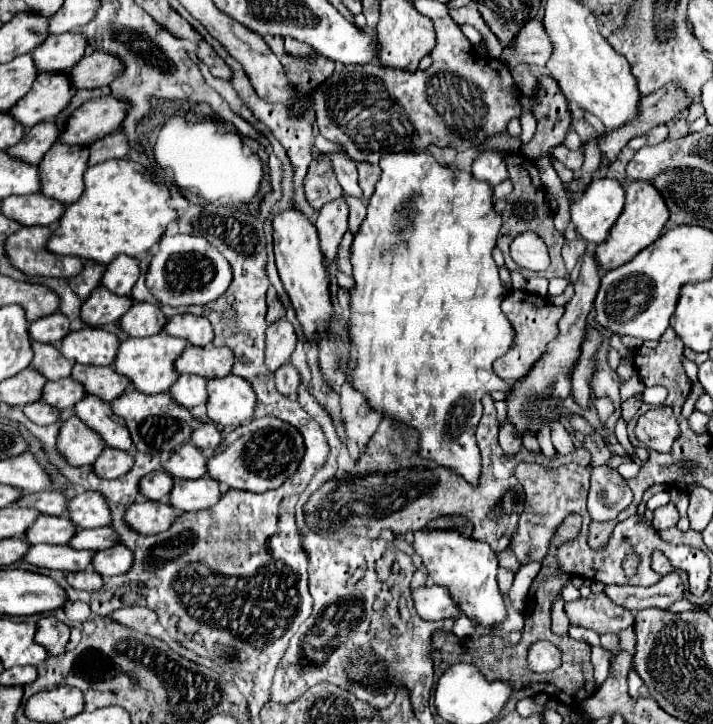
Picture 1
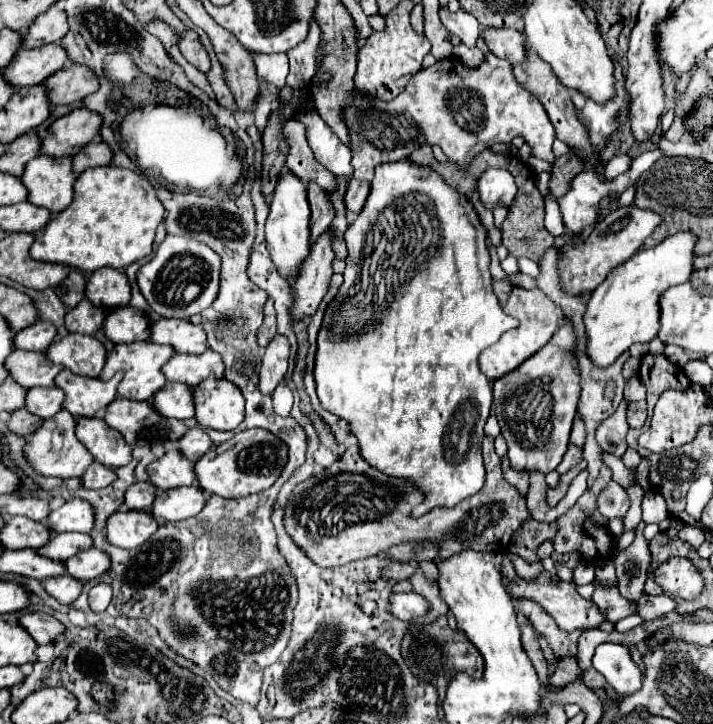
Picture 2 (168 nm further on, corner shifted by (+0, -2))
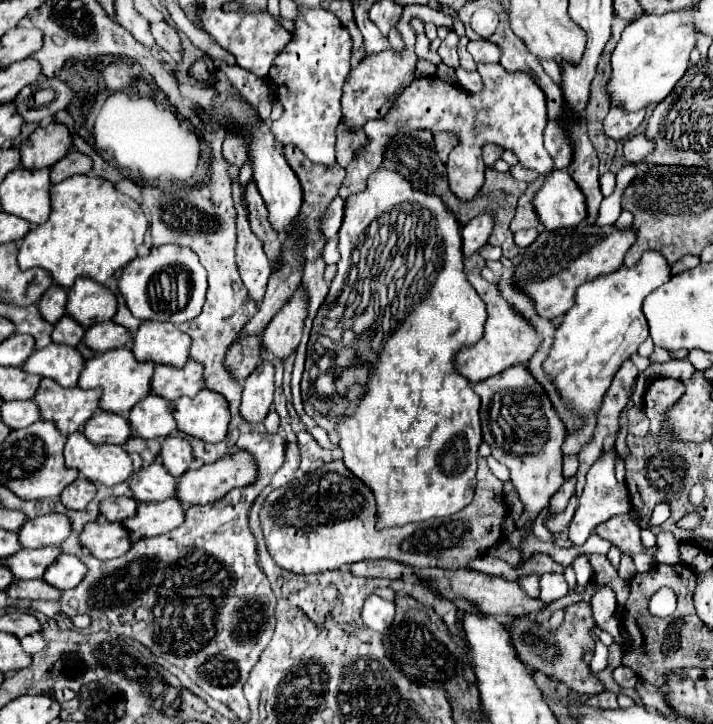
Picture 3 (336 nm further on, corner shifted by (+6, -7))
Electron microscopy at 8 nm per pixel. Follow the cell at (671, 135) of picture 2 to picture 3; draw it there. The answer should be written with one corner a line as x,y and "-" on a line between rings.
643,134
629,138
625,142
625,146
623,146
623,152
625,152
625,160
627,162
639,162
647,154
651,154
653,150
655,150
655,142
653,140
647,140
647,136
643,136

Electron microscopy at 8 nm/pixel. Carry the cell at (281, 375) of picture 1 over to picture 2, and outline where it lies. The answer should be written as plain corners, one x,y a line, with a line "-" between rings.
281,383
281,387
277,387
277,391
273,391
273,411
281,417
287,417
289,411
291,411
291,405
293,405
293,393
291,389

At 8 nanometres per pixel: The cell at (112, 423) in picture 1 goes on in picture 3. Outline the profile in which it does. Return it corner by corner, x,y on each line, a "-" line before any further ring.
73,432
67,436
65,464
77,468
91,482
101,482
105,486
127,480
133,470
131,458
121,446
91,444
83,432

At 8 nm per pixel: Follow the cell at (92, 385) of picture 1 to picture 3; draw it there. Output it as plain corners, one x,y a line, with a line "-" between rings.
43,378
33,402
41,410
43,420
51,420
67,436
83,428
83,424
93,416
101,402
101,388
63,388
55,380

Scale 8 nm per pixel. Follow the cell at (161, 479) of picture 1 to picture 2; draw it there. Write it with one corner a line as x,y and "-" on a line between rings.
143,481
143,483
135,483
131,485
127,491
125,491
125,505
133,511
141,511
141,509
149,509
149,503
153,503
155,499
155,493
157,489
149,483
149,481

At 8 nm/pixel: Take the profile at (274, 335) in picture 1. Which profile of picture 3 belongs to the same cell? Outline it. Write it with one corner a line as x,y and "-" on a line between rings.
261,362
251,376
245,380
245,390
241,398
241,416
249,424
263,422
273,402
273,376
275,368
271,362

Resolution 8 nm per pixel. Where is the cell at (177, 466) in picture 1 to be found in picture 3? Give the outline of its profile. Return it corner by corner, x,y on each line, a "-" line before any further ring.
153,462
131,476
131,492
137,502
163,502
177,492
177,478
161,462

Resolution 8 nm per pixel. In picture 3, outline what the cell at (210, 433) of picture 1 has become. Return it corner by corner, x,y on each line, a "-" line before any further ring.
167,436
165,444
163,444
161,452
159,452
159,460
165,464
165,468
175,478
179,478
193,462
193,448
191,448
187,438

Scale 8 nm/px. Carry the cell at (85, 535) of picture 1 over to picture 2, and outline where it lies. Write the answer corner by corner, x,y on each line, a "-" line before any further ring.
77,533
55,535
53,539
49,539
47,545
37,549
37,553
47,559
53,559
53,561
65,561
71,555
77,555
79,551
93,547
93,543
89,543
89,539
91,539
89,535
77,535

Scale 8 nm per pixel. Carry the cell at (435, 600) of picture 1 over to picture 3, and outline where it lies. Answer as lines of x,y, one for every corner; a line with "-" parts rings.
373,594
367,598
367,602
361,610
361,616
363,616
363,622
371,630
383,634
391,626
391,620
395,618
395,604

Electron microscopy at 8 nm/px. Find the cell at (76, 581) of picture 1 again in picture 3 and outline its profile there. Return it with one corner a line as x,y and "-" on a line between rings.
17,580
5,590
11,598
29,598
29,600
59,600
61,590
51,588
45,580

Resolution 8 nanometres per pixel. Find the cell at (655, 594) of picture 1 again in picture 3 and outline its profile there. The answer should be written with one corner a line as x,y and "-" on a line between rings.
577,602
573,606
567,606
565,622
559,626
559,630
549,632
545,626
531,622
529,618
519,618
515,620
515,626
511,628
511,638
513,646
517,650
517,656
527,664
531,670
541,670
547,676
555,676
557,680
565,682
569,688
581,692
581,694
599,694
603,692
601,682
597,682
589,666
581,660
581,654
587,648
595,646
595,640
589,636
589,630
595,626
595,618
591,612
591,604
587,602

